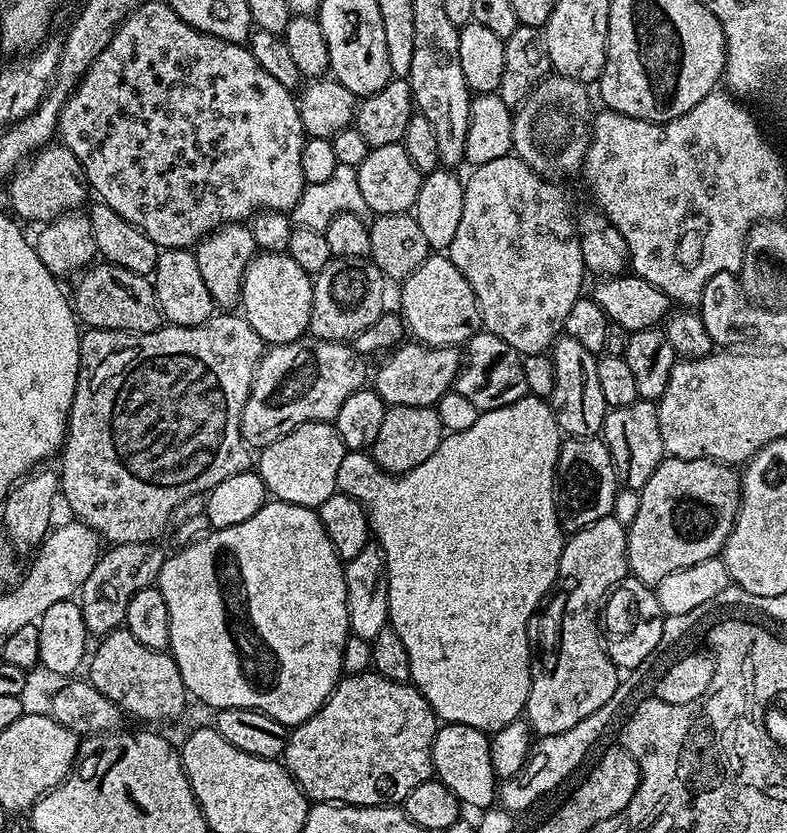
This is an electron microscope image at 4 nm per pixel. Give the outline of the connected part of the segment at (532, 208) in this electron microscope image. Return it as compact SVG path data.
M515 154L475 165L471 171L464 186L462 219L446 255L458 266L462 278L470 282L470 290L474 290L483 331L498 334L502 342L510 342L523 357L547 353L564 331L570 306L581 299L580 287L586 277L580 237L574 234L574 216L572 220L568 200L556 185L559 183L540 176Z

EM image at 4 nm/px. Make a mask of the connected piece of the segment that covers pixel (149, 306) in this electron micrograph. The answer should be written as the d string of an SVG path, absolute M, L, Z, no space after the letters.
M96 262L80 278L76 284L76 293L71 293L70 303L81 325L137 334L161 327L162 317L156 301L156 289L149 277L122 270L107 262Z

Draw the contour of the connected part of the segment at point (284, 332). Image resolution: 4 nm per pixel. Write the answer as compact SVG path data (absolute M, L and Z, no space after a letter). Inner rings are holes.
M260 252L248 264L242 282L239 307L265 345L289 344L308 332L313 277L294 258L282 252ZM244 308L244 309L243 309Z

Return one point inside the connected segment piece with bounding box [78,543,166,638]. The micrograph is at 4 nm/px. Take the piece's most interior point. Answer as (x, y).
(126, 568)

